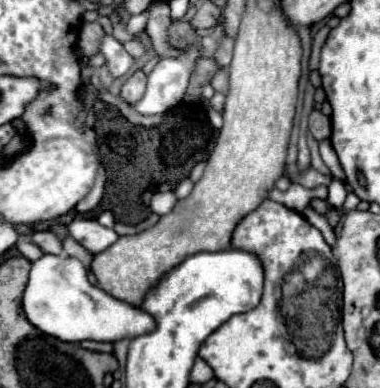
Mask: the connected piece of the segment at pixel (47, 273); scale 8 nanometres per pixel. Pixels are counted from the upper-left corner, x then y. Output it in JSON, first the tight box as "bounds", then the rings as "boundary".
{"bounds":[23,255,155,343],"boundary":[[[43,255],[31,263],[28,283],[23,295],[23,309],[27,319],[47,335],[61,341],[103,341],[115,343],[119,339],[133,339],[155,329],[155,319],[127,301],[107,295],[87,279],[87,269],[79,259]]]}

